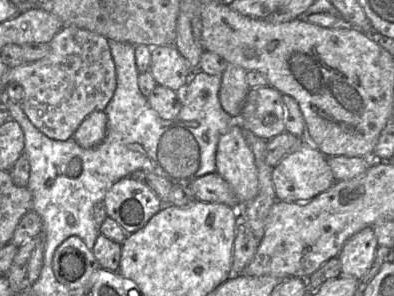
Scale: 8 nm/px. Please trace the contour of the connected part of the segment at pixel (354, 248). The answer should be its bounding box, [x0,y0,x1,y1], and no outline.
[337,227,378,280]

